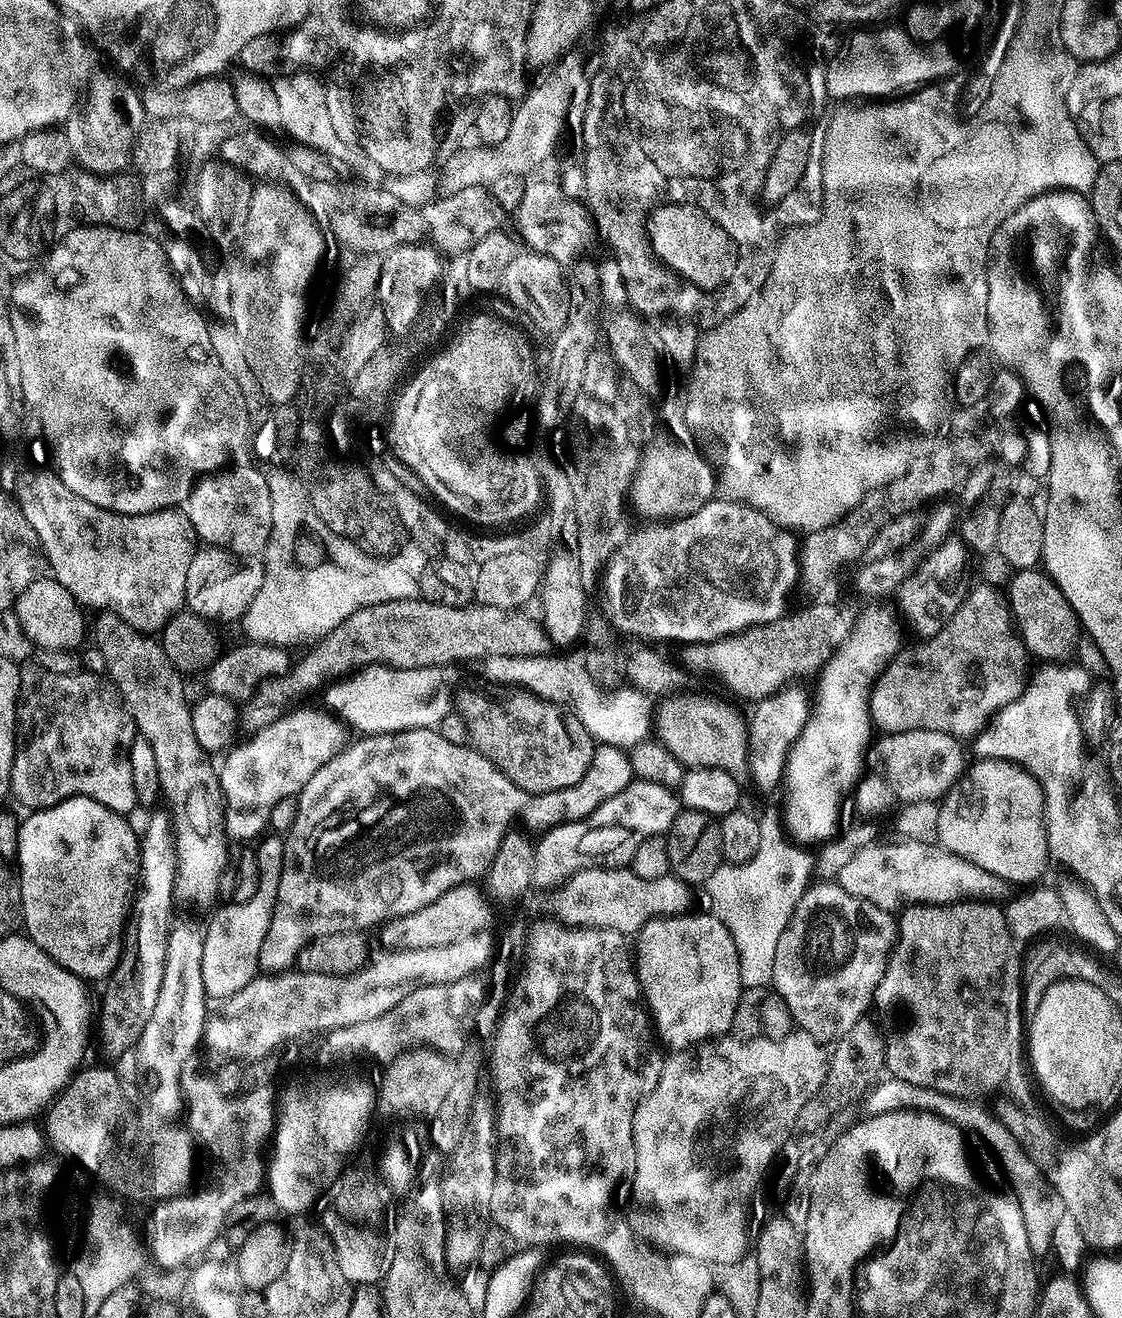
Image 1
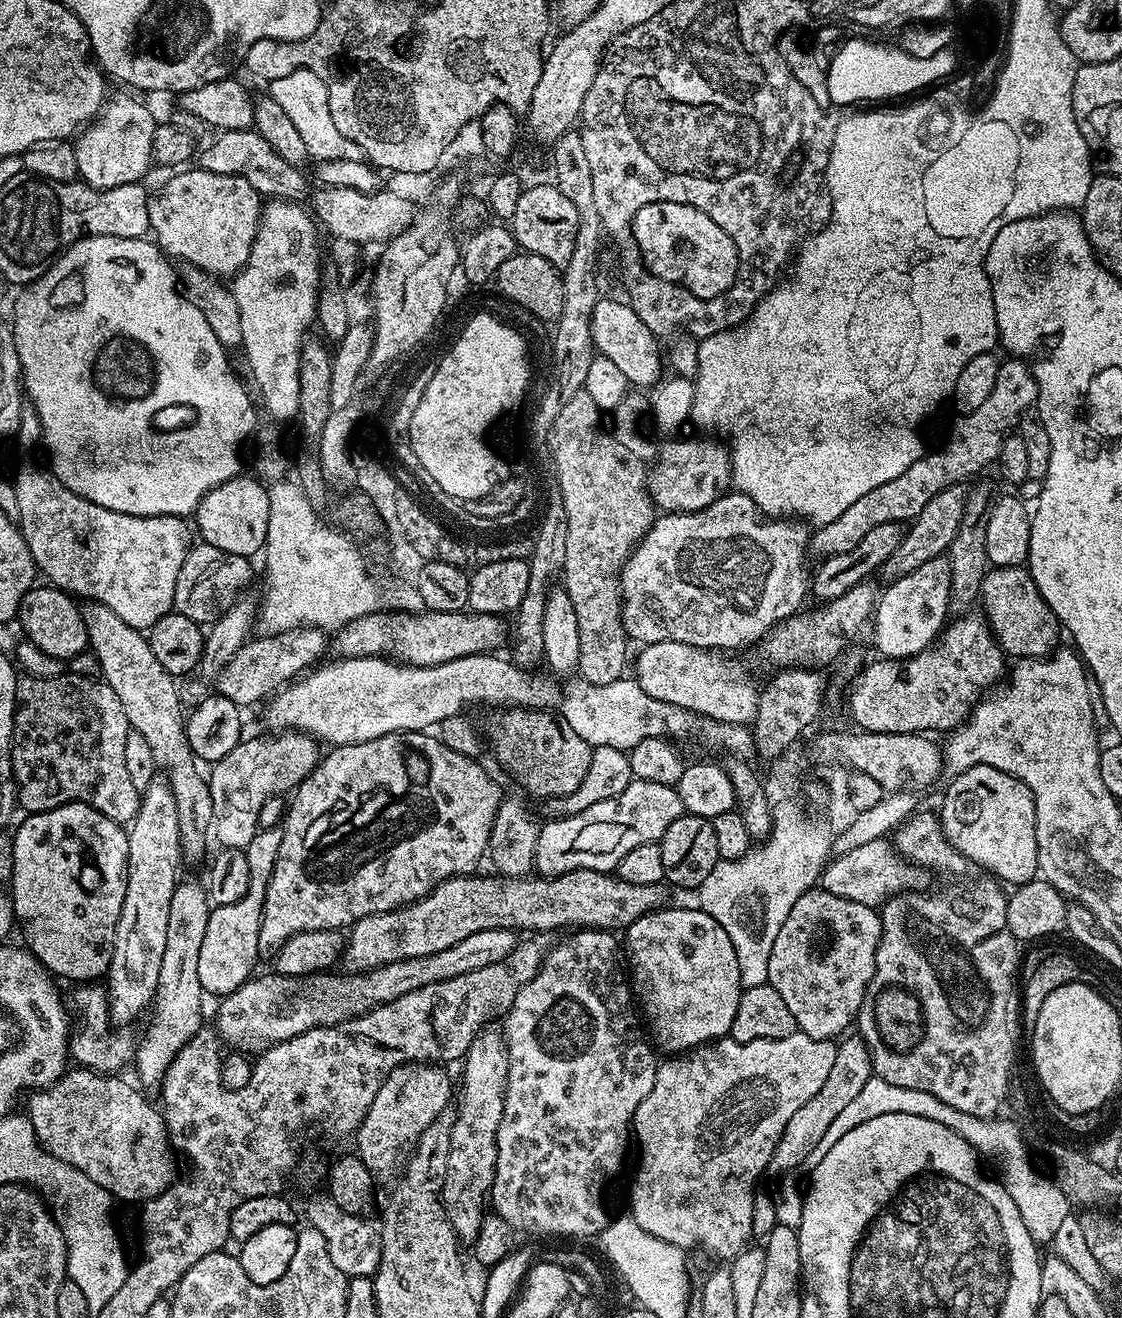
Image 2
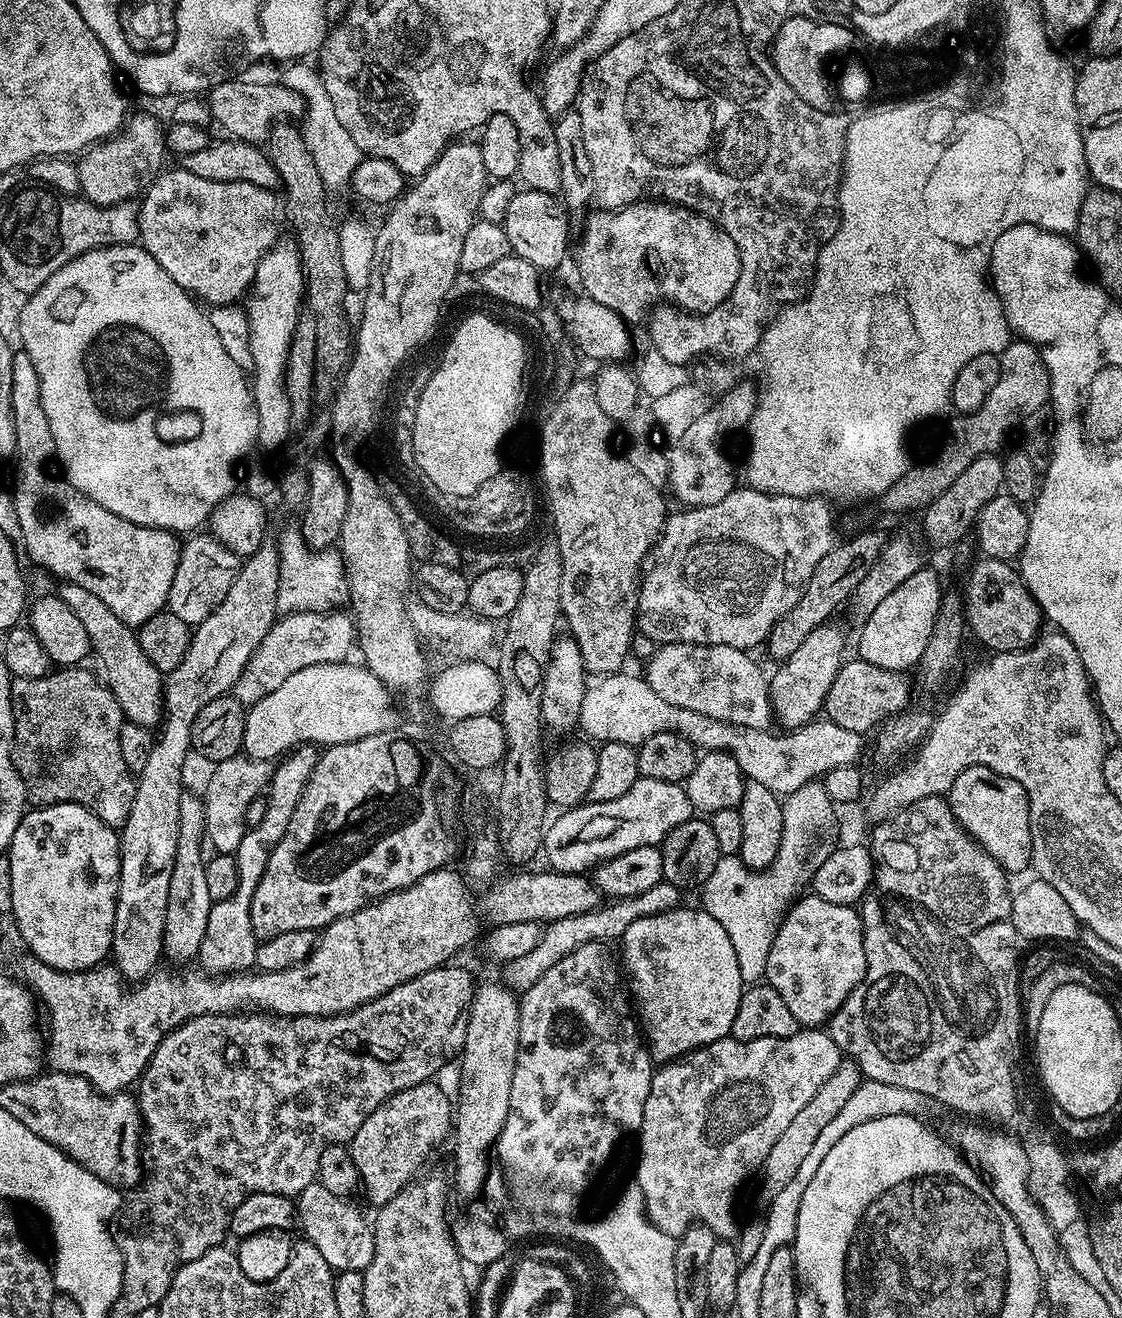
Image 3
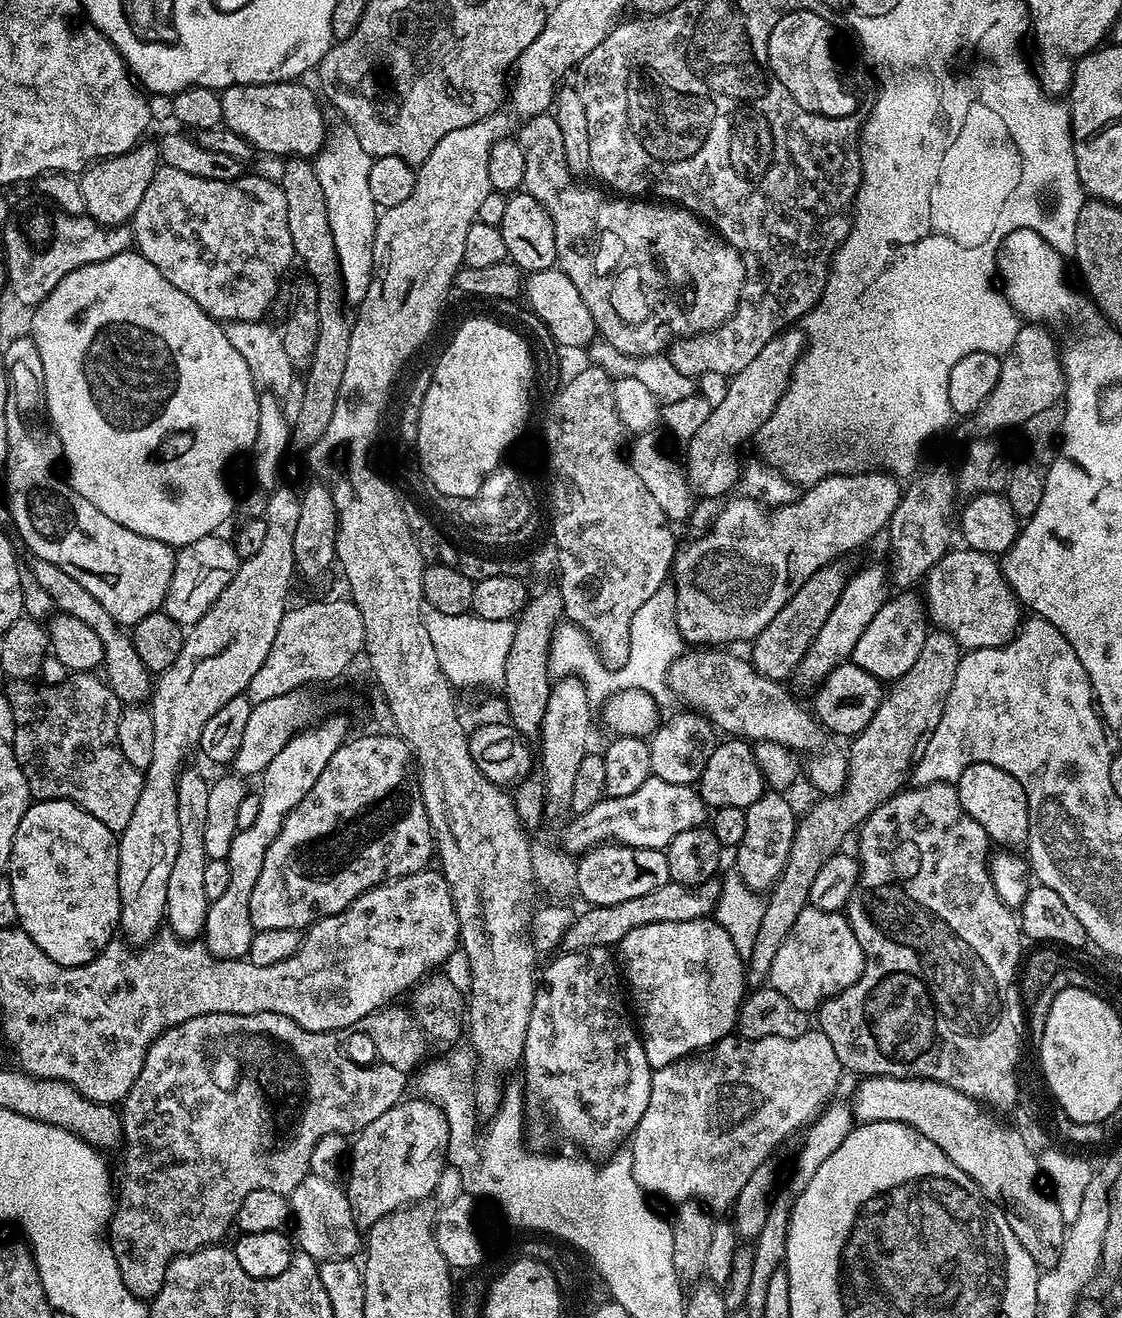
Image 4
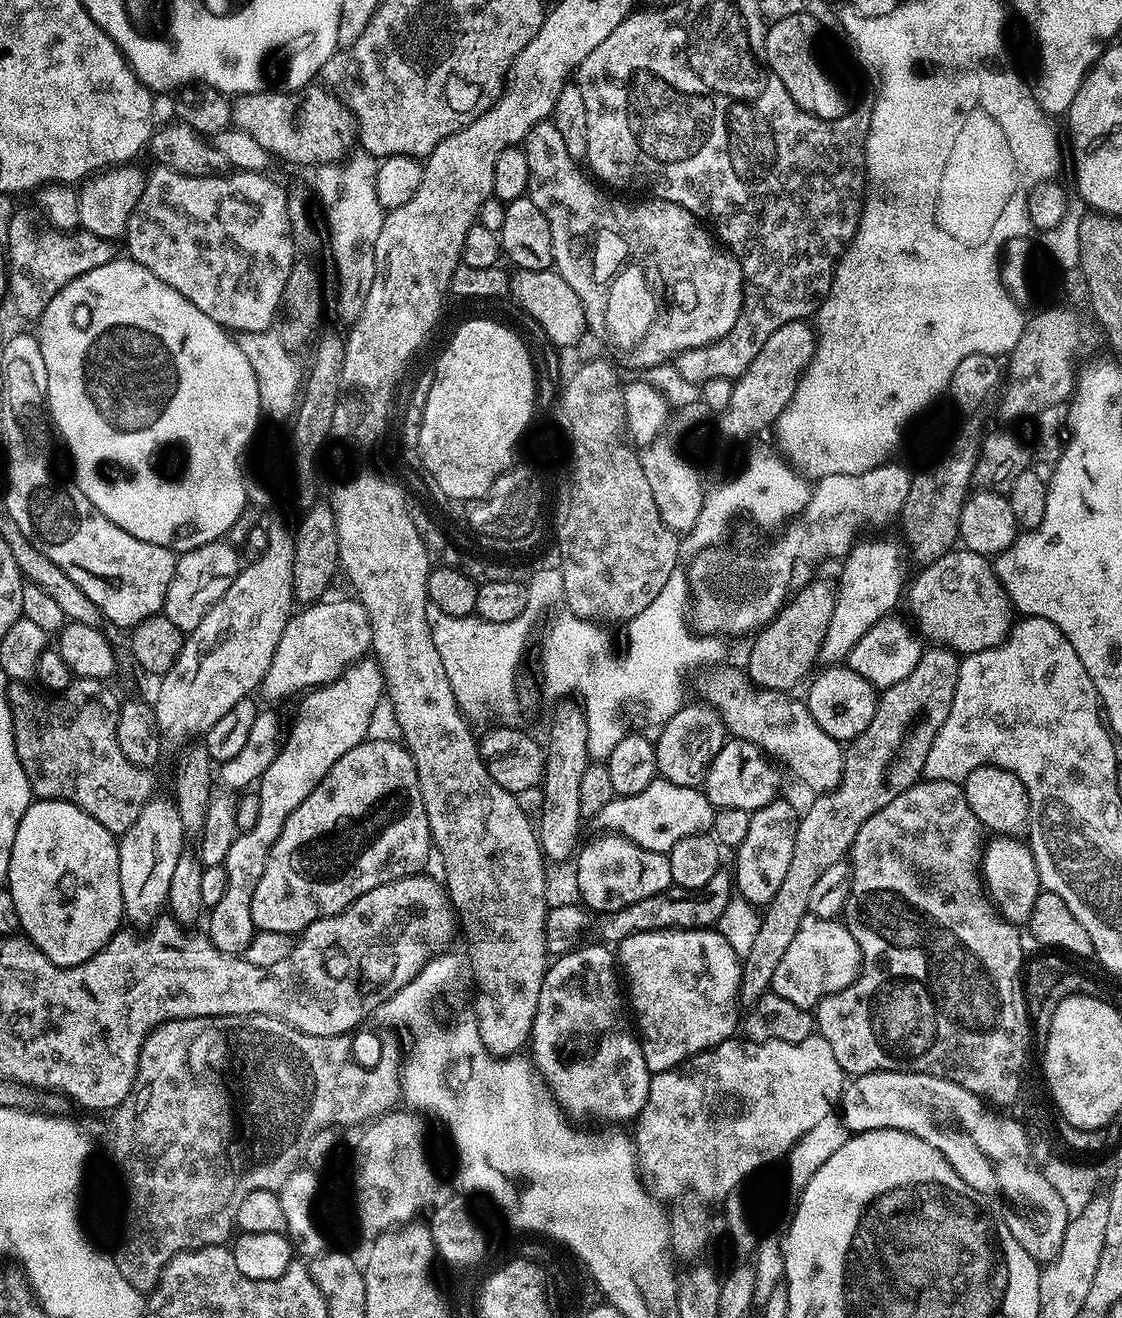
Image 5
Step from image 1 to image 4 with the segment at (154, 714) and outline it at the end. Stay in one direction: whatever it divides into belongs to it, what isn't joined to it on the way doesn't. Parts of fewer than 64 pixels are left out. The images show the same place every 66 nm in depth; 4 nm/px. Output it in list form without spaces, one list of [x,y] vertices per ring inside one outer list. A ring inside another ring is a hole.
[[[33,559],[30,565],[39,586],[42,586],[42,590],[50,596],[53,605],[60,612],[68,612],[74,618],[86,622],[86,626],[90,626],[90,630],[94,630],[94,634],[98,634],[98,638],[102,638],[102,650],[104,651],[102,672],[106,677],[108,687],[115,696],[122,702],[147,701],[154,688],[154,680],[142,659],[138,658],[138,653],[132,645],[131,635],[117,624],[115,618],[106,610],[106,606],[102,606],[102,602],[98,602],[98,598],[90,595],[86,586],[82,586],[77,580],[70,578],[70,574],[66,574],[66,570],[58,570],[58,566],[54,566],[54,562],[38,559]]]

